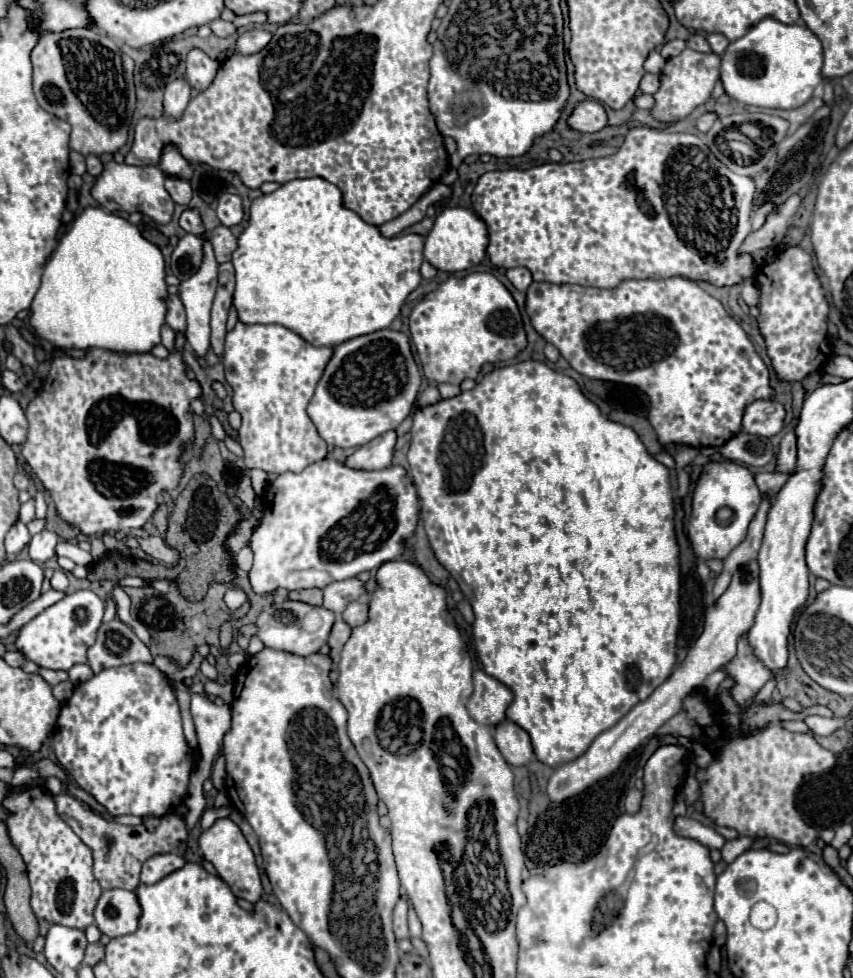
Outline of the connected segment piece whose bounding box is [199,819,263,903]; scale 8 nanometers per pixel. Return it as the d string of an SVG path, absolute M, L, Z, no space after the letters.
M217 819L211 829L203 831L201 837L199 837L199 849L201 849L203 857L209 863L213 863L219 877L229 885L229 889L233 891L235 897L247 899L249 903L257 903L261 899L263 885L261 885L261 879L259 879L259 869L255 865L253 851L249 847L247 839L243 837L241 829L231 819Z

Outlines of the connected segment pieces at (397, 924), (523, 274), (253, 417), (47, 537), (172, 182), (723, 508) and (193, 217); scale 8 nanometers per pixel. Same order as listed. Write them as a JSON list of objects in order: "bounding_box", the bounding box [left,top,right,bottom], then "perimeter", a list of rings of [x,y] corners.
[{"bounding_box":[393,897,409,939],"perimeter":[[[401,897],[395,905],[395,911],[393,911],[393,931],[395,931],[395,937],[397,939],[405,939],[409,937],[409,931],[407,931],[407,901]]]},{"bounding_box":[507,267,533,291],"perimeter":[[[513,267],[507,271],[507,279],[515,285],[515,289],[519,291],[527,291],[527,287],[533,283],[533,277],[529,273],[529,269],[525,267]]]},{"bounding_box":[225,325,333,473],"perimeter":[[[237,325],[225,339],[225,379],[233,389],[233,407],[241,413],[243,423],[239,429],[239,443],[243,435],[243,461],[247,469],[263,469],[267,473],[299,473],[307,465],[327,455],[327,443],[319,437],[313,421],[307,415],[307,405],[315,393],[315,387],[325,371],[325,365],[333,357],[333,347],[315,347],[303,337],[283,325]]]},{"bounding_box":[29,529,59,563],"perimeter":[[[45,529],[37,535],[33,535],[33,539],[29,543],[29,557],[37,563],[43,563],[55,555],[57,543],[59,543],[59,535],[55,535],[55,531]]]},{"bounding_box":[165,177,193,207],"perimeter":[[[167,177],[165,179],[165,189],[167,189],[167,193],[171,195],[171,199],[177,205],[185,205],[187,207],[191,203],[191,199],[193,199],[193,191],[191,191],[191,185],[187,181]]]},{"bounding_box":[689,461,761,559],"perimeter":[[[709,461],[697,481],[689,518],[689,541],[701,559],[725,559],[745,537],[761,503],[755,475],[733,461]]]},{"bounding_box":[179,209,205,235],"perimeter":[[[187,209],[187,211],[183,211],[183,213],[181,213],[181,219],[179,219],[179,225],[181,225],[185,231],[189,231],[189,233],[197,233],[197,235],[205,233],[197,209]]]}]

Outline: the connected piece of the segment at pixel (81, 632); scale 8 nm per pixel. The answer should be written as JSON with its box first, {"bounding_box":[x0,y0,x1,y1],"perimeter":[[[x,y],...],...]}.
{"bounding_box":[15,591,103,671],"perimeter":[[[93,591],[69,593],[61,601],[39,613],[35,619],[31,619],[25,627],[21,627],[15,647],[39,667],[69,671],[77,663],[87,663],[87,649],[97,639],[97,631],[103,623],[103,611],[103,599],[99,599]]]}

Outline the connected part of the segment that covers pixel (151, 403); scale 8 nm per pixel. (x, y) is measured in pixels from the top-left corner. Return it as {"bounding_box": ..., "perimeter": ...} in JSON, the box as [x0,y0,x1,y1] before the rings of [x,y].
{"bounding_box":[23,333,203,537],"perimeter":[[[177,333],[175,349],[167,359],[151,353],[121,355],[105,349],[91,349],[85,359],[53,359],[41,393],[25,409],[29,433],[23,443],[23,457],[51,493],[61,521],[77,527],[81,535],[93,537],[143,529],[159,509],[159,493],[179,487],[185,473],[183,445],[195,439],[191,401],[203,397],[199,381],[187,377],[183,349],[185,335]]]}

